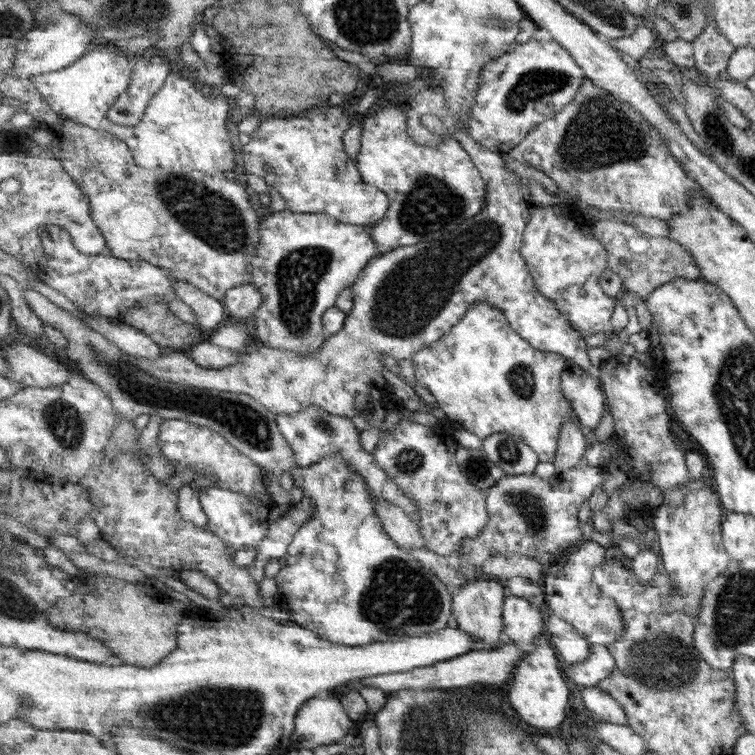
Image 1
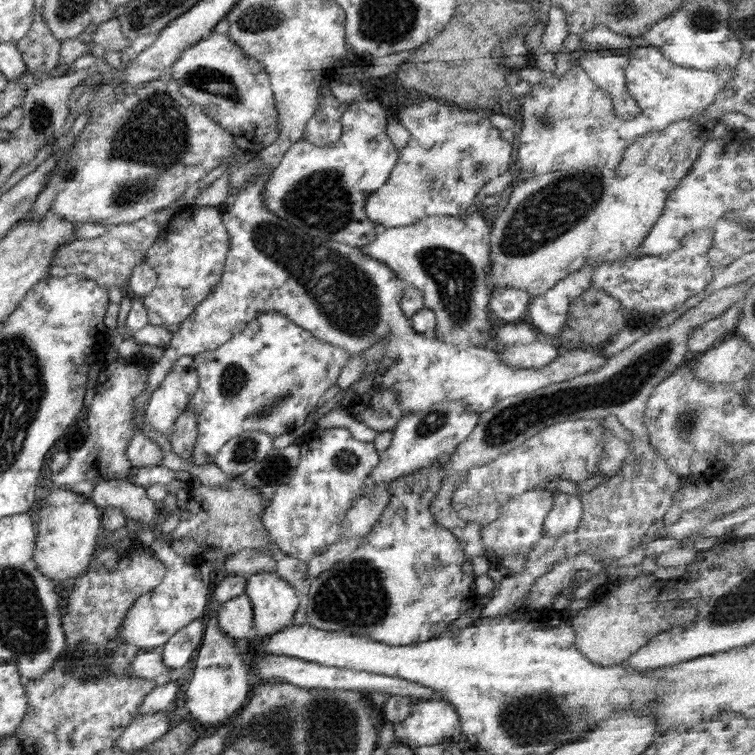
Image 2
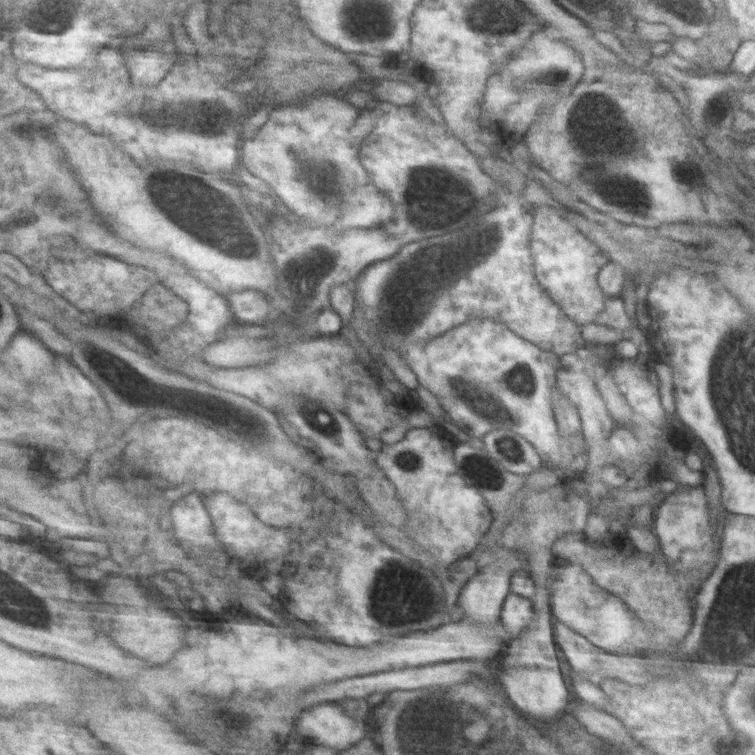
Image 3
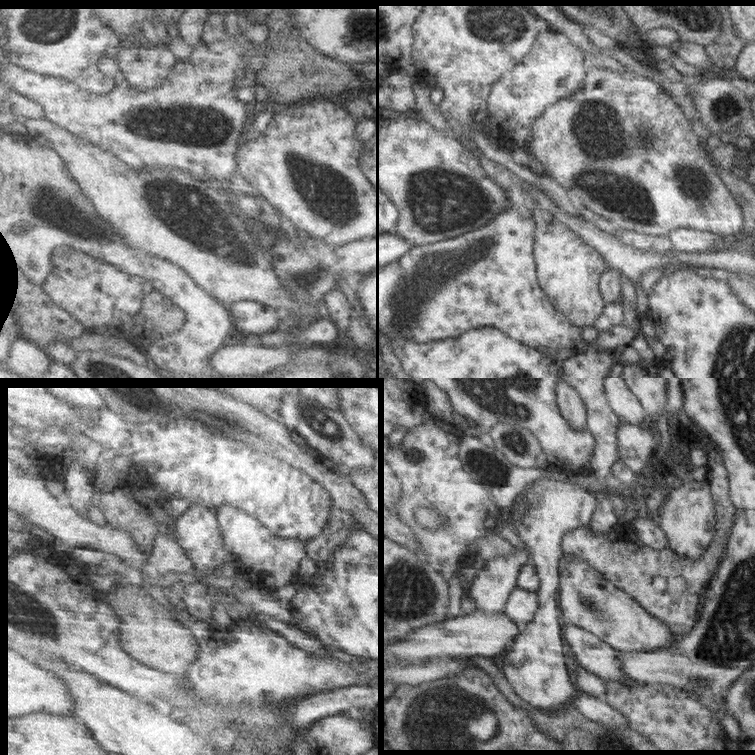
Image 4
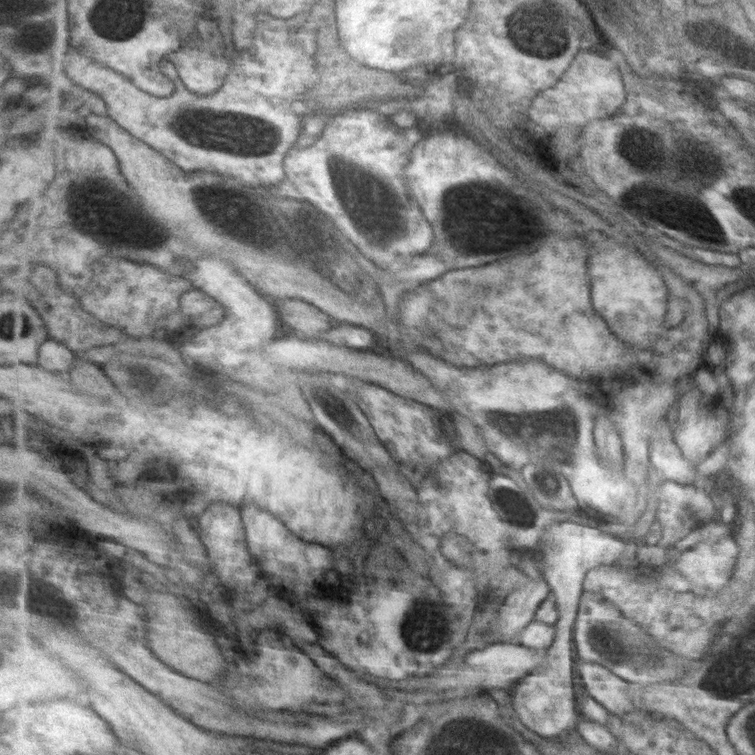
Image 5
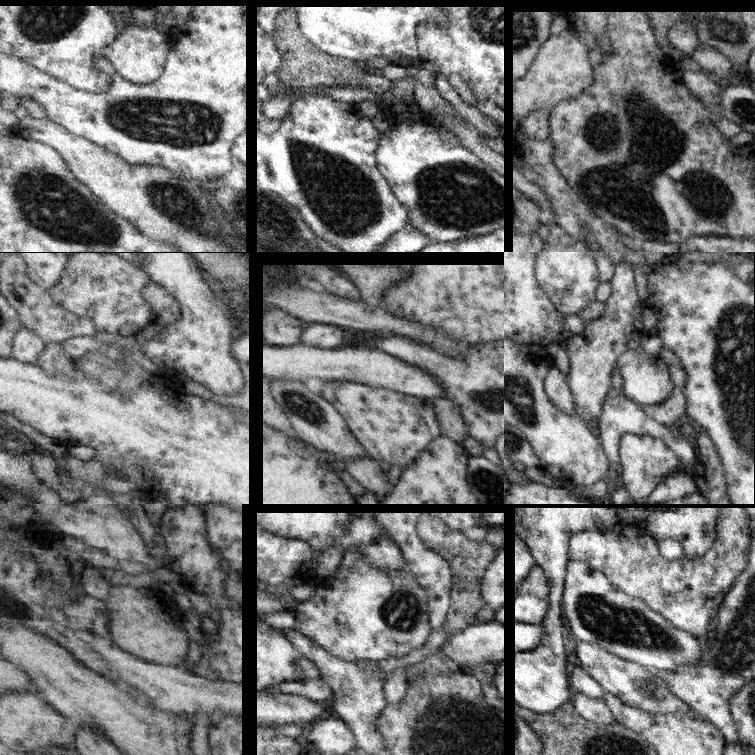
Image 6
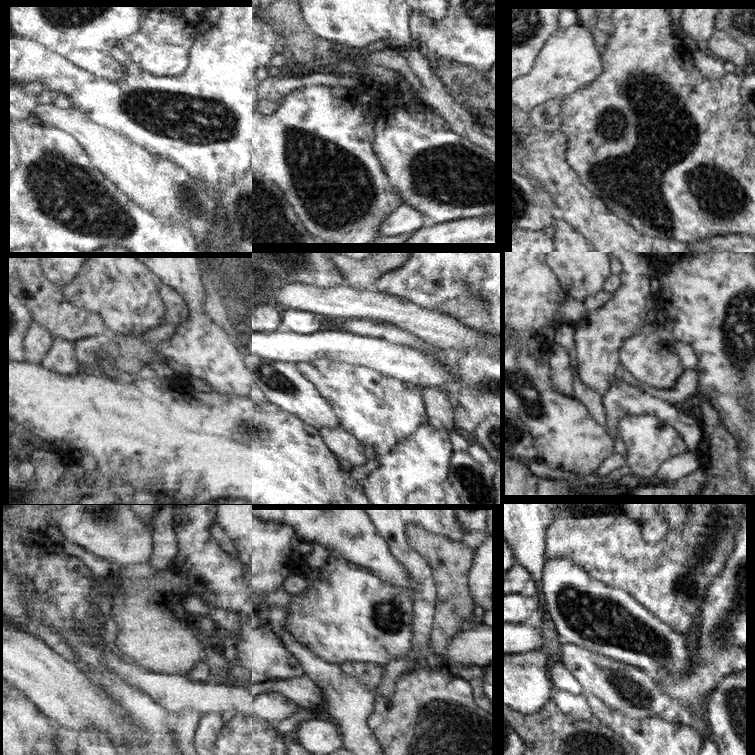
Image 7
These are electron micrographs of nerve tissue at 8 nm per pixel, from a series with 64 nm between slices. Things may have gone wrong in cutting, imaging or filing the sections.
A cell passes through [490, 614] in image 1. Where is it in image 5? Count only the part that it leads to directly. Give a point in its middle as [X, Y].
[519, 610]

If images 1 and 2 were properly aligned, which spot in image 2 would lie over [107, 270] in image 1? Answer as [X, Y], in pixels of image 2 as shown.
[647, 270]

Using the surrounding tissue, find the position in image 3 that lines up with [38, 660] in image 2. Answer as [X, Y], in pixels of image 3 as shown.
[716, 660]

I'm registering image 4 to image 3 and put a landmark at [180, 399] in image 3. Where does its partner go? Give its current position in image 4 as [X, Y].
[188, 409]

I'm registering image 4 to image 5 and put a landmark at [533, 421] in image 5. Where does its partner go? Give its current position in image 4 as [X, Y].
[499, 379]

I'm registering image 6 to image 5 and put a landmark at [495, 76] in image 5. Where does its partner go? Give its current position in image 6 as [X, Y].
[459, 67]

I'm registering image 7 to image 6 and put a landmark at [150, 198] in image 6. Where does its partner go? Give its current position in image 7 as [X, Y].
[166, 194]

